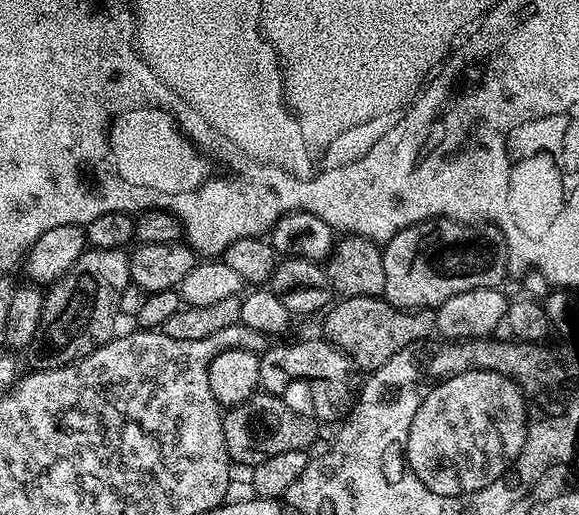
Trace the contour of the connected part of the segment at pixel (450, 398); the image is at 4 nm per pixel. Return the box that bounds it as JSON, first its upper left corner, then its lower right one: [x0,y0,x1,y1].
[404,371,526,495]

